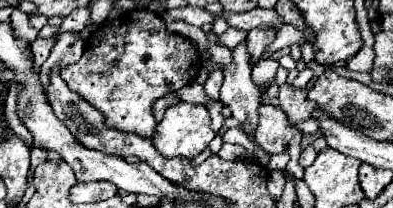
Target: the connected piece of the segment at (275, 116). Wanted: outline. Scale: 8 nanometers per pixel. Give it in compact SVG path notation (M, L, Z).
M259 106L259 126L255 130L257 144L267 154L289 152L290 161L287 169L298 179L303 179L304 168L297 164L301 154L301 132L287 122L285 112L275 106Z

